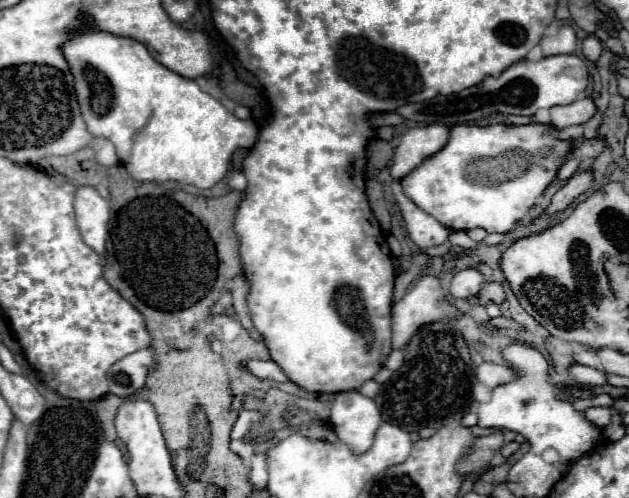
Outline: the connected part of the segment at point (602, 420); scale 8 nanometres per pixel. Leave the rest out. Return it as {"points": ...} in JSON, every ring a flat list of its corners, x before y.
{"points":[[589,408,587,418,591,418,591,422,595,422,595,426,605,428,611,422,611,410,609,408]]}

